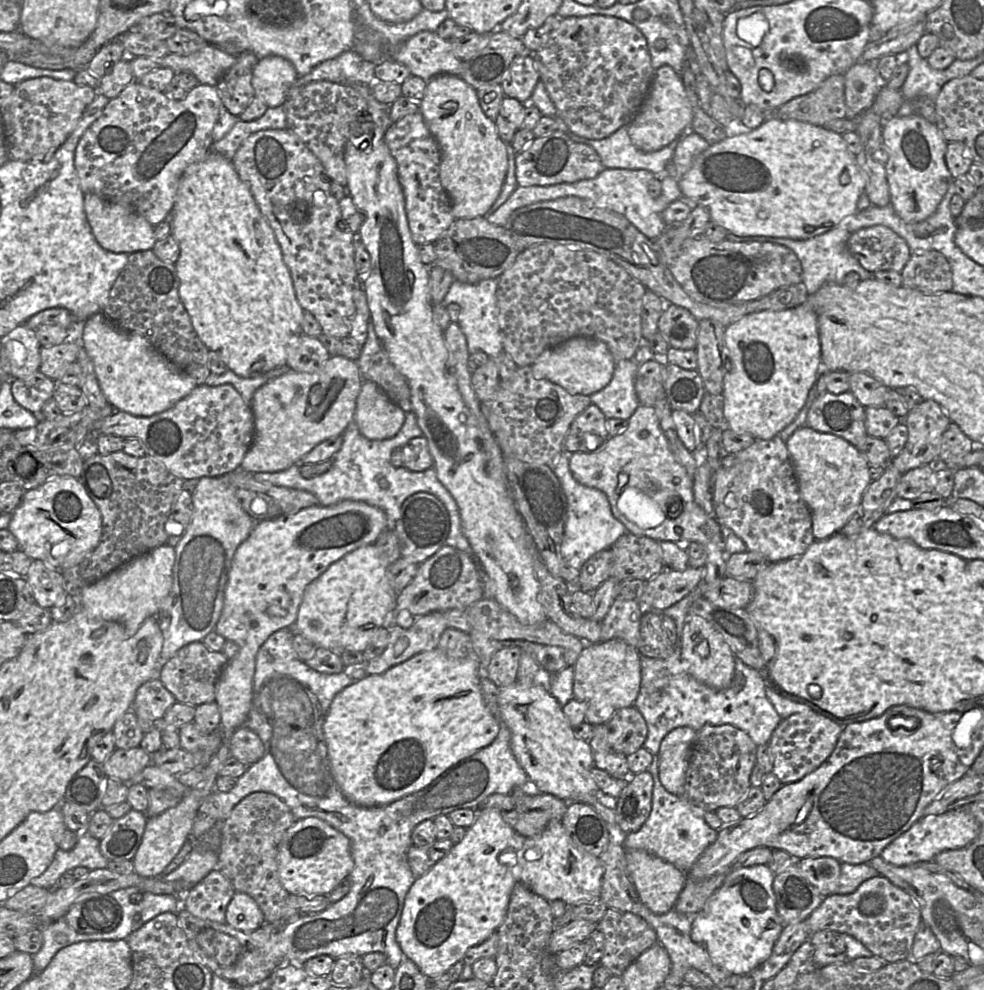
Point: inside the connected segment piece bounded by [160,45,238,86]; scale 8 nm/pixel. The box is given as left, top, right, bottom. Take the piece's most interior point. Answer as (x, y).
(208, 65)

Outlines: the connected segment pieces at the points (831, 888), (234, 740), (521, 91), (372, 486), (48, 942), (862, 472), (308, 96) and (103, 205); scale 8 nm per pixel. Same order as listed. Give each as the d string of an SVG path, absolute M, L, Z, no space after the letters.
M808 857L797 861L798 865L822 897L836 892L839 885L841 863L832 857Z
M247 726L236 729L229 738L230 754L250 766L264 755L264 745L259 736Z
M532 54L517 56L500 84L506 97L514 98L525 105L530 103L536 84L540 80Z
M412 412L405 413L405 421L400 431L393 438L385 440L368 440L352 423L342 434L342 446L330 459L332 466L327 472L312 479L305 479L299 471L296 472L296 476L287 477L286 484L277 484L276 482L280 481L276 480L265 480L269 483L261 483L310 492L317 497L320 506L331 506L345 500L366 503L382 510L391 527L399 518L401 506L408 497L418 492L427 492L437 498L447 511L449 534L445 545L472 554L471 546L462 531L457 504L438 480L435 469L432 467L422 472L413 472L404 466L394 467L390 463L390 456L394 450L401 449L411 439L421 436L422 431Z
M65 917L41 924L43 945L33 955L35 973L43 971L56 953L64 947L89 940L90 934L76 932L69 926Z
M803 426L786 441L800 495L810 510L814 538L825 540L840 532L858 509L872 481L869 464L858 448L842 437Z
M314 81L300 87L292 87L288 92L288 98L284 102L287 116L287 129L297 135L320 160L326 175L331 182L347 186L347 170L344 160L345 145L351 140L356 147L364 141L369 145L364 146L364 153L371 152L372 144L376 144L385 137L388 128L393 124L389 117L388 104L378 102L373 96L363 97L350 84L338 84L330 81Z
M94 193L84 195L84 209L96 241L114 253L134 253L150 250L156 243L155 227L142 215L125 205L107 200Z

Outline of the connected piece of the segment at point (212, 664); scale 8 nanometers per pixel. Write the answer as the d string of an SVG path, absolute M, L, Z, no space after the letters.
M193 642L182 647L160 671L160 681L174 696L176 701L198 706L215 701L216 684L228 663L222 652L211 651L200 642Z

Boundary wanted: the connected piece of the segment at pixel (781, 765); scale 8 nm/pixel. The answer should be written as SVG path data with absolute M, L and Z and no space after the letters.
M810 710L782 719L770 739L773 770L782 785L797 782L820 767L832 754L844 727Z

